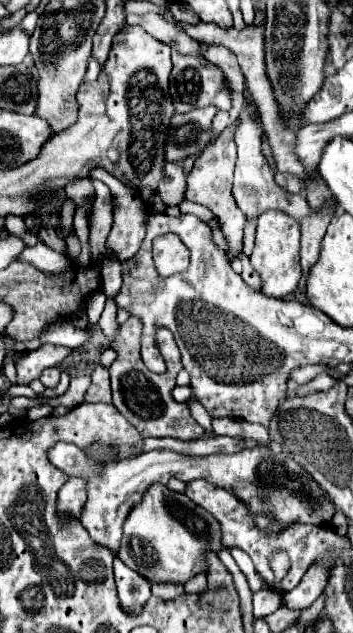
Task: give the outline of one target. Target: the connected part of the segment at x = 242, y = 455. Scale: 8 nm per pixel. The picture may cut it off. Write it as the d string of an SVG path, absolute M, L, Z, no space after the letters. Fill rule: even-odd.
M57 442L53 448L49 448L47 458L53 466L61 468L69 476L83 476L87 478L87 492L89 500L85 502L81 510L81 524L89 532L89 536L111 550L117 552L119 540L123 534L123 520L127 518L133 504L137 504L143 496L143 492L153 484L161 482L167 484L171 478L191 482L197 478L209 480L211 484L217 484L219 488L227 488L227 492L233 492L251 514L261 514L263 520L255 520L255 524L269 532L271 536L277 536L285 524L295 522L319 522L321 514L325 512L325 524L331 522L333 510L331 506L325 506L325 500L321 498L321 488L311 478L311 490L309 490L309 474L293 460L289 460L283 452L275 452L265 446L257 446L255 450L243 450L239 454L217 454L217 456L181 456L171 450L153 450L143 452L135 458L109 462L107 466L95 466L89 464L89 460L81 454L81 448L69 442Z

